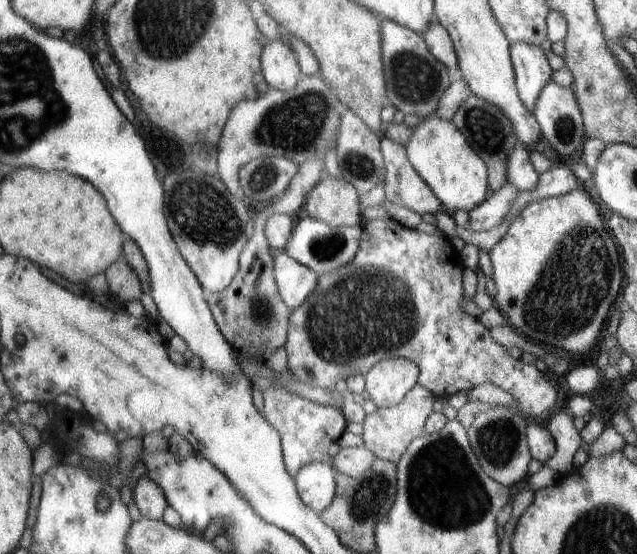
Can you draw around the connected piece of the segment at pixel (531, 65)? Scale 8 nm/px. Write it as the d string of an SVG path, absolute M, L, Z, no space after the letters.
M519 41L510 43L510 50L517 90L524 105L531 112L536 109L541 89L551 79L553 72L540 46Z

